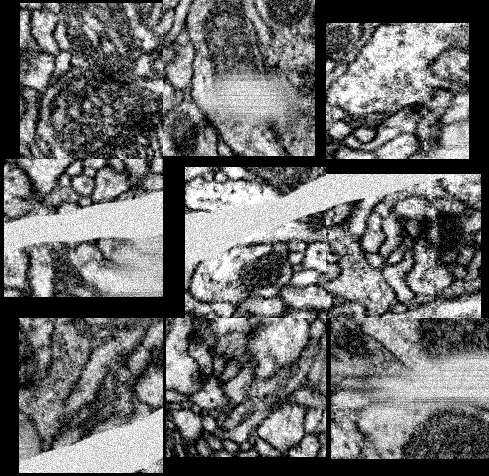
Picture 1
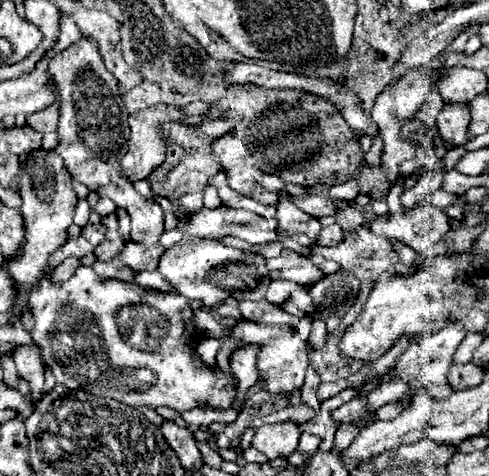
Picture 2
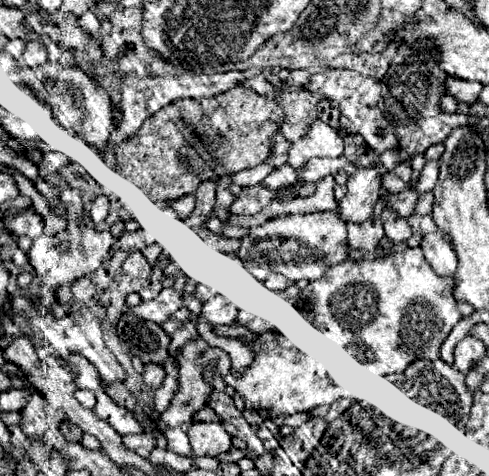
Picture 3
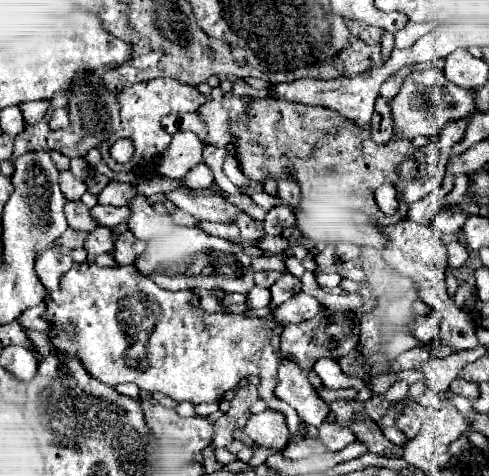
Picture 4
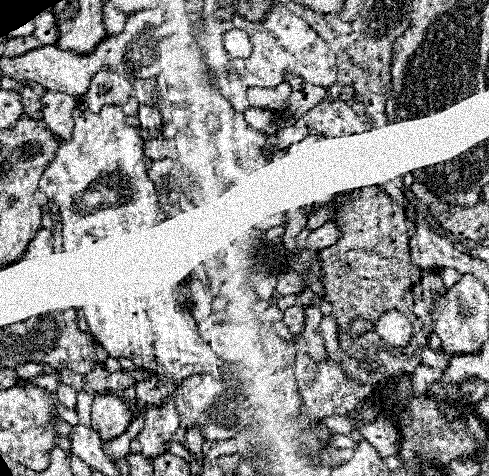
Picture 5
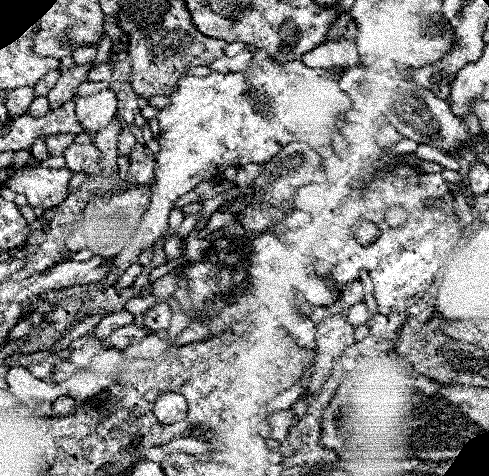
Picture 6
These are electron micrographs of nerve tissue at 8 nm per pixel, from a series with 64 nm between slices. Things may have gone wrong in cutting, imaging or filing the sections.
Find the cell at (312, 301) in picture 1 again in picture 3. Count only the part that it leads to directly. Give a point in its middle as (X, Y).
(156, 311)

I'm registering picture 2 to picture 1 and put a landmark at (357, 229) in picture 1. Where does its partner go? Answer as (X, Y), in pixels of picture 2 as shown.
(354, 183)

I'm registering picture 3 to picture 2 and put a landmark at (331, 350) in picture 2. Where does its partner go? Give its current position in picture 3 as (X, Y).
(141, 380)

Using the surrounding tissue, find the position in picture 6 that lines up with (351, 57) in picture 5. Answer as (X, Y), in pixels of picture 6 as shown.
(406, 326)

